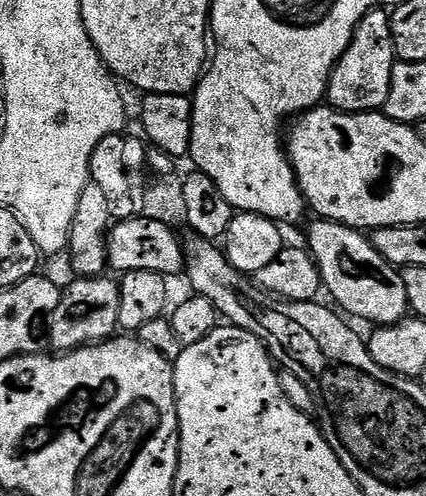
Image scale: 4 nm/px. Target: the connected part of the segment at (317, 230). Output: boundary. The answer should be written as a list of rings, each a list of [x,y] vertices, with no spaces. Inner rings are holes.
[[[316,219],[313,222],[308,229],[306,249],[320,271],[323,288],[337,301],[335,304],[349,318],[361,317],[364,321],[373,321],[371,324],[376,327],[396,325],[405,320],[410,310],[400,269],[382,259],[361,230],[336,221]]]

